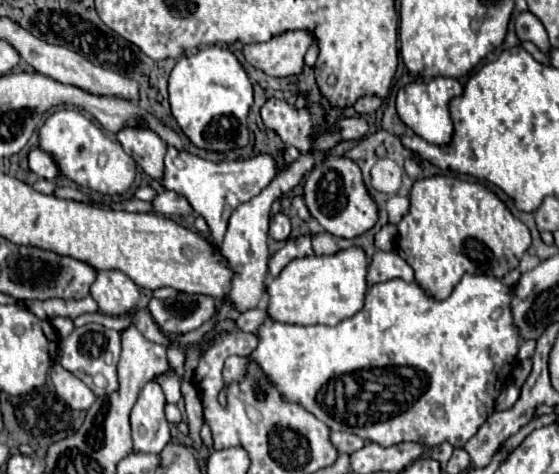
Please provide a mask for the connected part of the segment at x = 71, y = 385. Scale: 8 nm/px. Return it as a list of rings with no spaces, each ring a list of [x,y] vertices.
[[[54,362],[50,366],[50,378],[54,382],[56,394],[66,400],[74,410],[88,410],[92,406],[92,402],[96,402],[94,392],[74,374],[70,374],[68,370],[64,370],[58,362]]]

